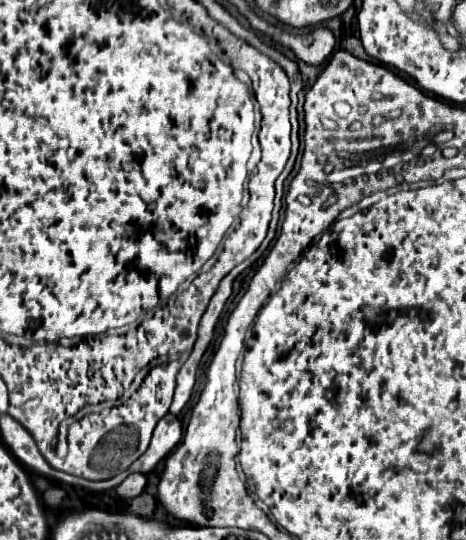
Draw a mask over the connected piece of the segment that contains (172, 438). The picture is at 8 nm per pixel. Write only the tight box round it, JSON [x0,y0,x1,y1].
[126,414,183,474]

